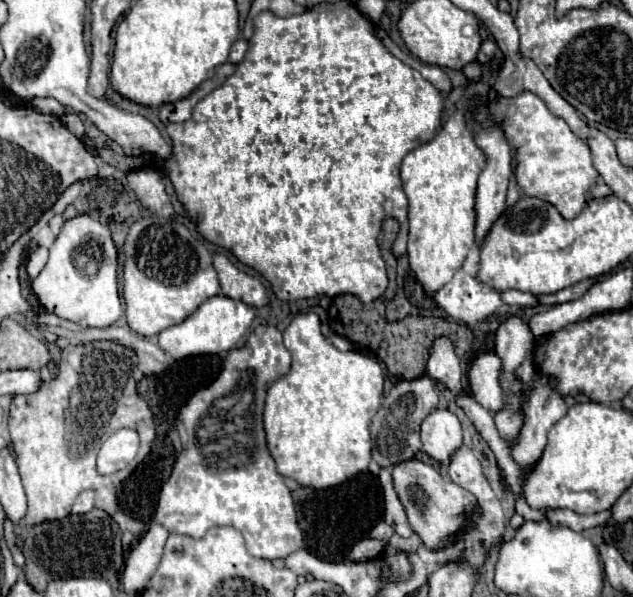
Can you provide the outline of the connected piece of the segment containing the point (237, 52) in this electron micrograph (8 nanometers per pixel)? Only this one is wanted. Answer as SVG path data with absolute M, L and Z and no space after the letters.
M238 39L234 45L232 45L232 49L230 49L230 55L228 55L228 63L240 63L242 61L242 57L244 57L244 53L246 53L246 49L248 49L248 41L244 41L244 39Z

